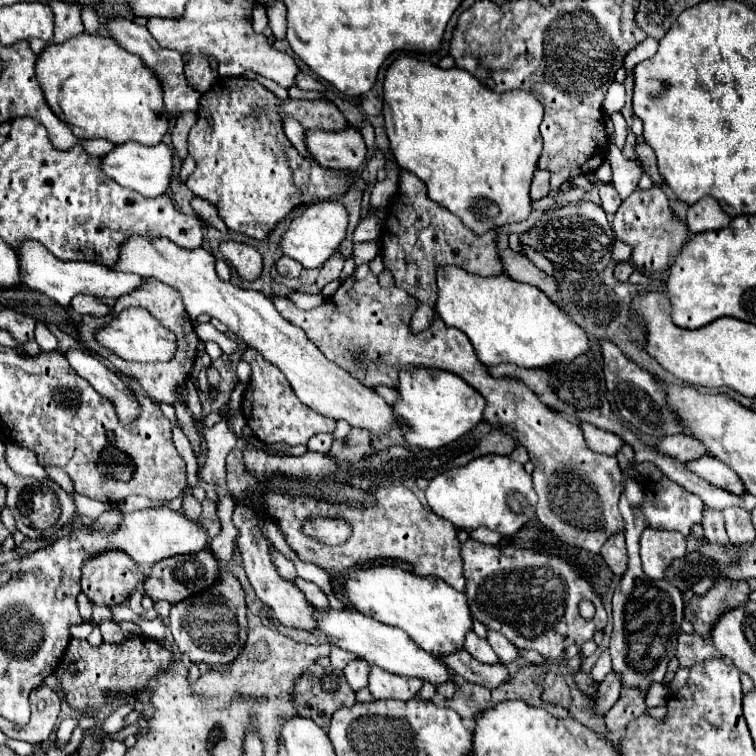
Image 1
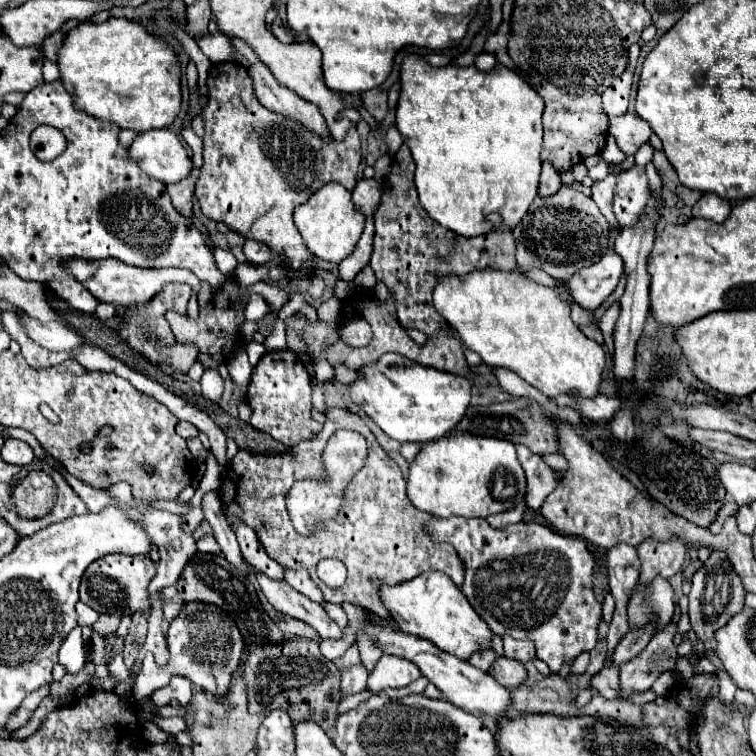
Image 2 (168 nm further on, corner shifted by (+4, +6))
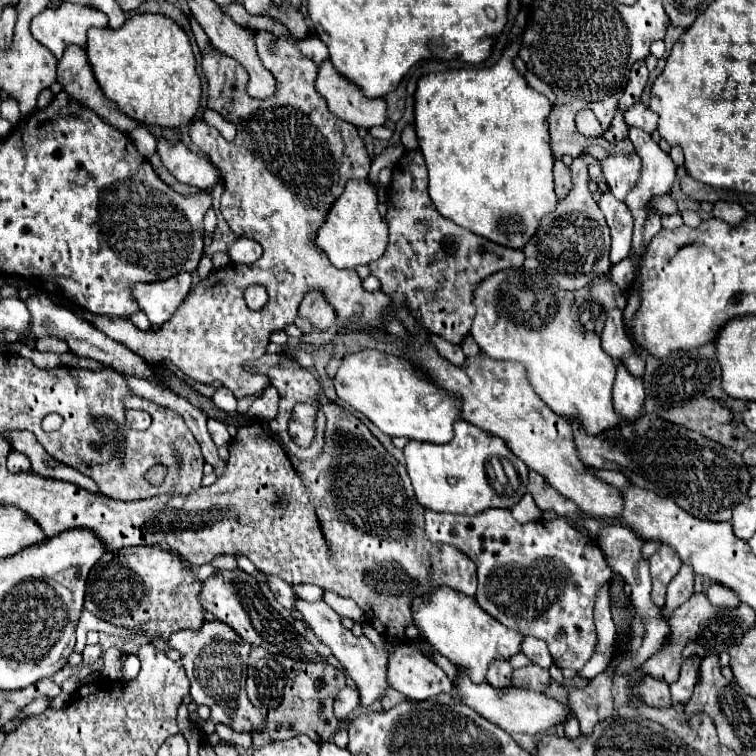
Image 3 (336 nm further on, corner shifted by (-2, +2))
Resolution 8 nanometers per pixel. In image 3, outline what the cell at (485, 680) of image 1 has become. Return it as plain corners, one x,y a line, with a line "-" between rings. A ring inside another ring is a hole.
536,664
514,670
514,676
512,676
514,686
528,688
528,690
538,690
538,692
544,692
550,686
550,682
552,682
550,672
546,668
536,666

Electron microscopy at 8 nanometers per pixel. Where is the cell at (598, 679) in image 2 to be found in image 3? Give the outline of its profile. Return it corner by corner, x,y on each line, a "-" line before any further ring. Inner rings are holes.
646,676
640,686
638,692
642,696
642,702
646,706
654,706
654,708
672,708
672,698
670,698
670,686
664,680
656,680

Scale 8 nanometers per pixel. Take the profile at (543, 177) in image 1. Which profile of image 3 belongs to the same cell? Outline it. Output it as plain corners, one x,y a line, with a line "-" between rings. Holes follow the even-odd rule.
556,160
554,182
556,182
556,194
558,194
558,198
566,198
568,192
572,190
572,176
570,176
570,168
562,160

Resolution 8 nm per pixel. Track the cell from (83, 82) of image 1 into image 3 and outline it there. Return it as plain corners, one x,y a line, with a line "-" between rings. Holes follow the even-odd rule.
136,14
136,16
128,18
124,22
124,26
118,28
118,30
112,30
112,28
90,28
88,30
88,48
86,48
86,54
88,54
88,60
90,60
92,68
94,68
94,76
96,76
98,84
100,84
100,88
104,90
104,94
110,100
114,100
118,104
118,108
124,114
128,114
130,118
136,118
142,124
158,124
158,126
164,126
164,128
180,128
182,124
190,124
190,120
198,112
198,106
200,106
200,100
202,100
202,82
200,82
198,72
196,72
196,58
194,58
190,40
188,40
186,32
182,30
182,26
178,26
174,20
166,18
164,14

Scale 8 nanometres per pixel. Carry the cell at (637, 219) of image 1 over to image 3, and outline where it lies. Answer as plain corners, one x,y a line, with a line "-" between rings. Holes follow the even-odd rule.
614,152
608,154
602,160
602,174
606,184
610,186
610,192
618,198
624,200
634,182
638,180
642,162
638,154
626,154
626,152

